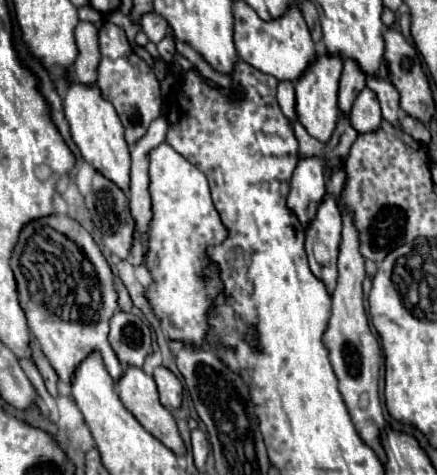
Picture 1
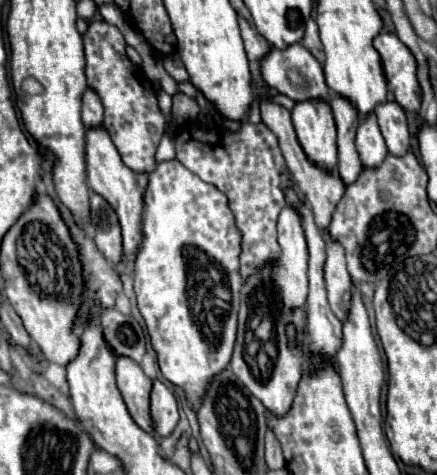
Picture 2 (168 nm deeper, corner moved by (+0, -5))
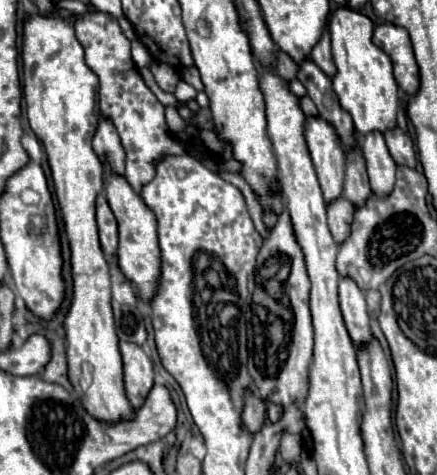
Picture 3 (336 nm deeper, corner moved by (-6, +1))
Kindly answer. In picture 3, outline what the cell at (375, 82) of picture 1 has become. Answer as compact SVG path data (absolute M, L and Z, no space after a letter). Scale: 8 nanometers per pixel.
M399 126L385 130L385 142L387 142L387 148L397 164L405 164L405 166L415 168L417 156L415 156L413 140L405 130L401 130Z

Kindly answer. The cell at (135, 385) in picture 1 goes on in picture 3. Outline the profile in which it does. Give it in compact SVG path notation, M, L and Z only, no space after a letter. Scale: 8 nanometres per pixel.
M131 342L119 344L125 368L125 392L135 410L139 410L153 386L153 364L141 346L131 346Z

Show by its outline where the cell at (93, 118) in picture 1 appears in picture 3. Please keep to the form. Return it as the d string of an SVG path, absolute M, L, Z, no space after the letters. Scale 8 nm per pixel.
M105 160L103 182L107 202L119 222L119 268L121 272L137 284L141 300L149 302L155 294L155 282L159 278L159 242L157 242L157 218L153 210L143 202L143 198L131 188L123 174L115 174L111 164Z

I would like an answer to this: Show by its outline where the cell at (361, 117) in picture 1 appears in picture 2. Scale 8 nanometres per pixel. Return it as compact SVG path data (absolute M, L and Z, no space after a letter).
M375 114L367 116L357 130L357 152L365 168L379 168L387 156L385 140L381 136L381 130L377 128Z

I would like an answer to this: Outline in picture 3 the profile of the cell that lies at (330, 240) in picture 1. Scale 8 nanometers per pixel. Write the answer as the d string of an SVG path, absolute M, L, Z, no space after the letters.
M349 276L339 278L339 302L351 340L355 344L367 342L367 338L371 338L371 328L369 328L365 296L363 290Z

